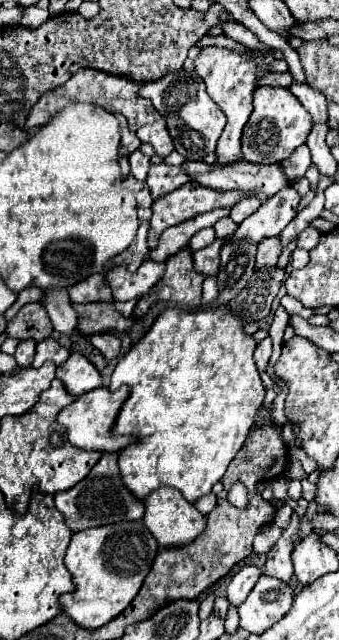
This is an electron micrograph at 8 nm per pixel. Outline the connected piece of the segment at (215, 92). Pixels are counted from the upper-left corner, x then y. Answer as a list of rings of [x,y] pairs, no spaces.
[[[205,47],[201,51],[201,55],[195,59],[195,71],[199,73],[199,77],[205,81],[207,85],[207,93],[209,97],[219,105],[219,109],[225,113],[227,117],[227,125],[217,141],[217,165],[231,165],[235,161],[243,159],[241,153],[241,131],[253,111],[253,91],[255,91],[255,81],[265,75],[265,71],[261,69],[263,63],[271,63],[273,57],[271,55],[263,55],[257,53],[255,59],[223,49],[223,47]]]

